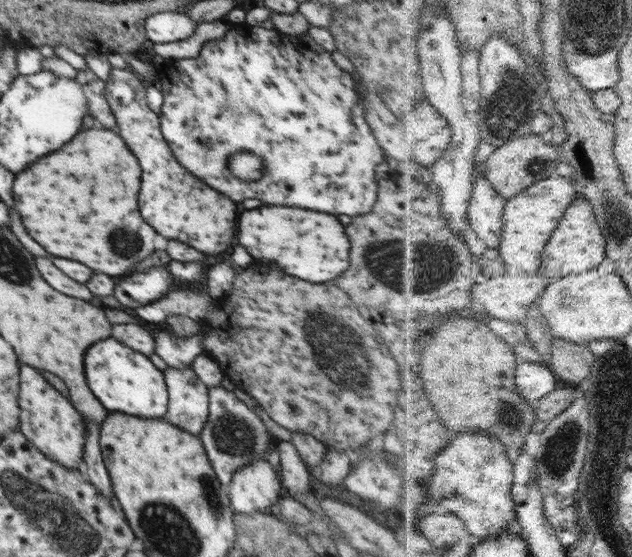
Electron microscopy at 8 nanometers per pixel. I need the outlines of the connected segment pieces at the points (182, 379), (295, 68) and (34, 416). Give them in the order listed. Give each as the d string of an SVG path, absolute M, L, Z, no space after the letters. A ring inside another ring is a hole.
M166 367L163 375L170 394L168 414L165 414L164 419L198 437L209 415L208 387L192 367Z
M246 23L230 25L231 32L223 42L220 40L206 42L206 44L202 45L198 57L176 59L174 66L178 66L178 68L170 68L168 74L166 74L172 80L174 86L162 86L163 106L158 113L161 133L170 148L172 148L176 160L188 172L192 172L194 176L204 180L210 188L218 190L220 194L226 194L234 202L242 202L246 198L256 198L256 200L262 200L266 204L276 204L276 206L298 206L298 208L308 208L308 210L316 210L316 212L346 214L346 216L352 217L370 212L376 202L377 191L379 190L379 180L376 177L375 169L378 164L386 161L386 154L378 146L376 138L372 136L372 132L370 132L370 128L368 128L368 124L364 120L364 108L360 104L360 96L358 96L358 90L356 90L356 86L360 86L360 84L354 75L350 75L338 68L332 59L331 53L326 52L326 50L316 44L309 34L291 36L276 29L266 30L266 28L247 25ZM239 152L251 152L262 160L264 174L260 176L260 180L246 182L246 180L238 180L238 178L230 175L228 158Z
M22 366L20 370L20 426L21 433L50 460L66 468L80 470L85 458L87 428L84 417L54 390L36 368Z

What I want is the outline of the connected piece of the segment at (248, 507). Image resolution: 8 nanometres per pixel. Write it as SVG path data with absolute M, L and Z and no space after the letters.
M255 460L239 468L228 485L231 506L237 513L271 511L284 495L280 476L268 460Z

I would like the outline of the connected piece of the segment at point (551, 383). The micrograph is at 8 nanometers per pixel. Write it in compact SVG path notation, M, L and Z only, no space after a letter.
M528 361L518 367L518 386L531 403L538 405L558 388L558 380L548 363Z

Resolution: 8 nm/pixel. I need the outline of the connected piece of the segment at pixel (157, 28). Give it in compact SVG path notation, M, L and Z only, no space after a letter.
M162 12L145 20L144 32L154 44L166 44L186 40L194 34L198 24L184 13Z

